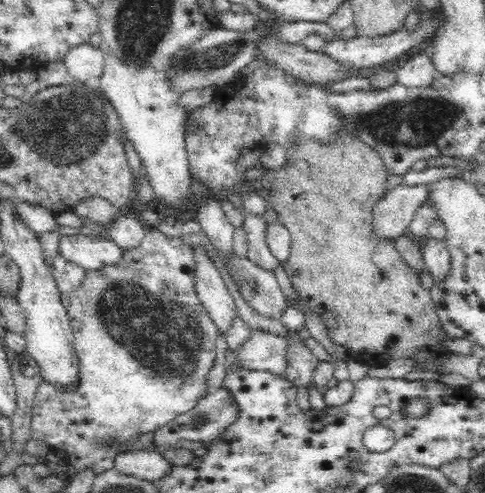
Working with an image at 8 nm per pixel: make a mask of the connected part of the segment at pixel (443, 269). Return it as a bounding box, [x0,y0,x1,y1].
[421,237,452,287]

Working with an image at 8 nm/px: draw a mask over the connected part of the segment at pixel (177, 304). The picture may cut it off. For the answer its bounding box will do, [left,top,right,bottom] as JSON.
[30,226,219,474]

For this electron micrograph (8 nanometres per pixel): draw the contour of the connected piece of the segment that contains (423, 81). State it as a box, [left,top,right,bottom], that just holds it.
[395,49,436,86]

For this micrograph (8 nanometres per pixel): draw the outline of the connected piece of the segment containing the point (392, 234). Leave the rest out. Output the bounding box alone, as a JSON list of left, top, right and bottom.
[370,185,428,239]

